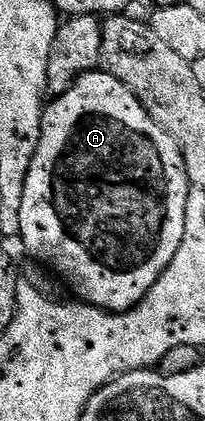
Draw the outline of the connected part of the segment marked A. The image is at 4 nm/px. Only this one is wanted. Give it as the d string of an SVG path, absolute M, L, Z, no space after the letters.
M103 69L89 70L65 94L53 97L44 107L38 148L34 152L30 172L26 176L26 188L22 192L22 216L18 238L19 241L24 241L24 250L32 257L29 259L45 267L52 266L53 272L64 277L65 284L80 297L77 299L81 303L97 306L99 310L130 310L150 292L150 288L160 279L170 260L174 260L178 244L182 244L182 232L186 232L186 200L189 189L188 173L178 144L149 116L138 96L134 96L134 92L130 92L130 88L122 84L122 80L104 73Z

